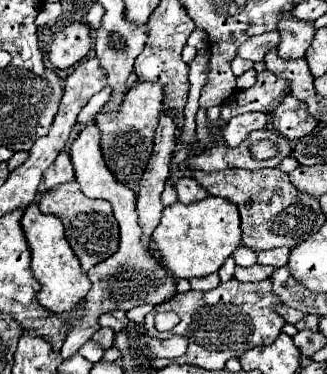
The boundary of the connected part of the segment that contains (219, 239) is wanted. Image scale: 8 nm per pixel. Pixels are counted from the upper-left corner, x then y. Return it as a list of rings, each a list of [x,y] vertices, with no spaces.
[[[206,197],[190,205],[174,203],[166,207],[160,225],[152,233],[154,249],[160,255],[160,263],[172,277],[184,279],[216,273],[240,245],[240,237],[242,233],[238,209],[222,197]]]

